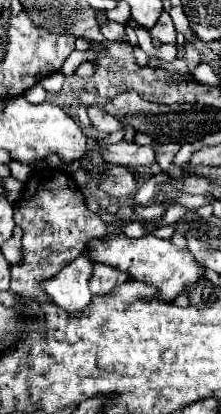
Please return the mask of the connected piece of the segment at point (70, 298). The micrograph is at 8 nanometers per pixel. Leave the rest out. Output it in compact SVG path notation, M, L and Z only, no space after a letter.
M78 256L74 262L66 266L64 272L44 282L44 290L52 300L60 302L60 308L78 312L92 298L90 280L92 280L92 262L84 256Z

